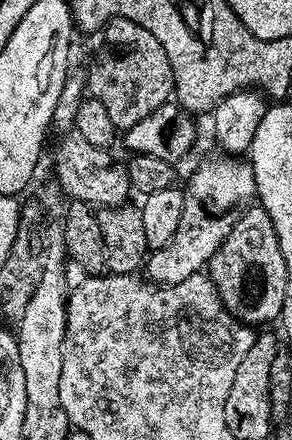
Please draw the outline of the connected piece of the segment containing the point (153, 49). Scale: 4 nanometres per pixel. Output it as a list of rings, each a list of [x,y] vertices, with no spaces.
[[[113,16],[105,25],[106,31],[108,42],[120,44],[123,53],[120,56],[107,56],[104,60],[96,62],[95,69],[85,76],[87,92],[93,98],[97,98],[101,106],[105,106],[105,110],[109,110],[109,118],[113,121],[116,130],[126,130],[137,126],[141,118],[153,114],[157,106],[168,103],[172,99],[175,91],[175,71],[173,66],[169,66],[169,54],[165,54],[165,46],[161,46],[161,42],[157,42],[157,38],[153,38],[153,34],[145,30],[145,26],[137,26],[137,22],[124,16]]]

